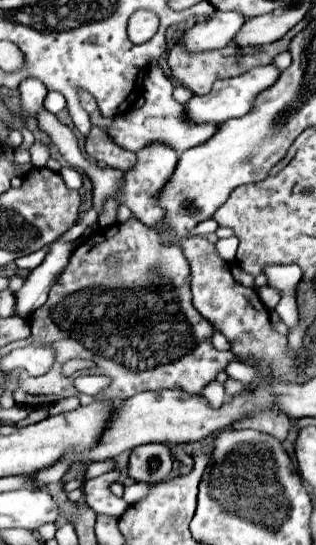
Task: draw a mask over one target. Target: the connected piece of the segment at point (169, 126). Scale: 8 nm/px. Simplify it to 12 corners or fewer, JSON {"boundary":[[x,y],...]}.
{"boundary":[[159,65],[149,69],[145,105],[101,117],[87,93],[91,123],[133,153],[151,143],[183,153],[219,125],[191,123]]}

